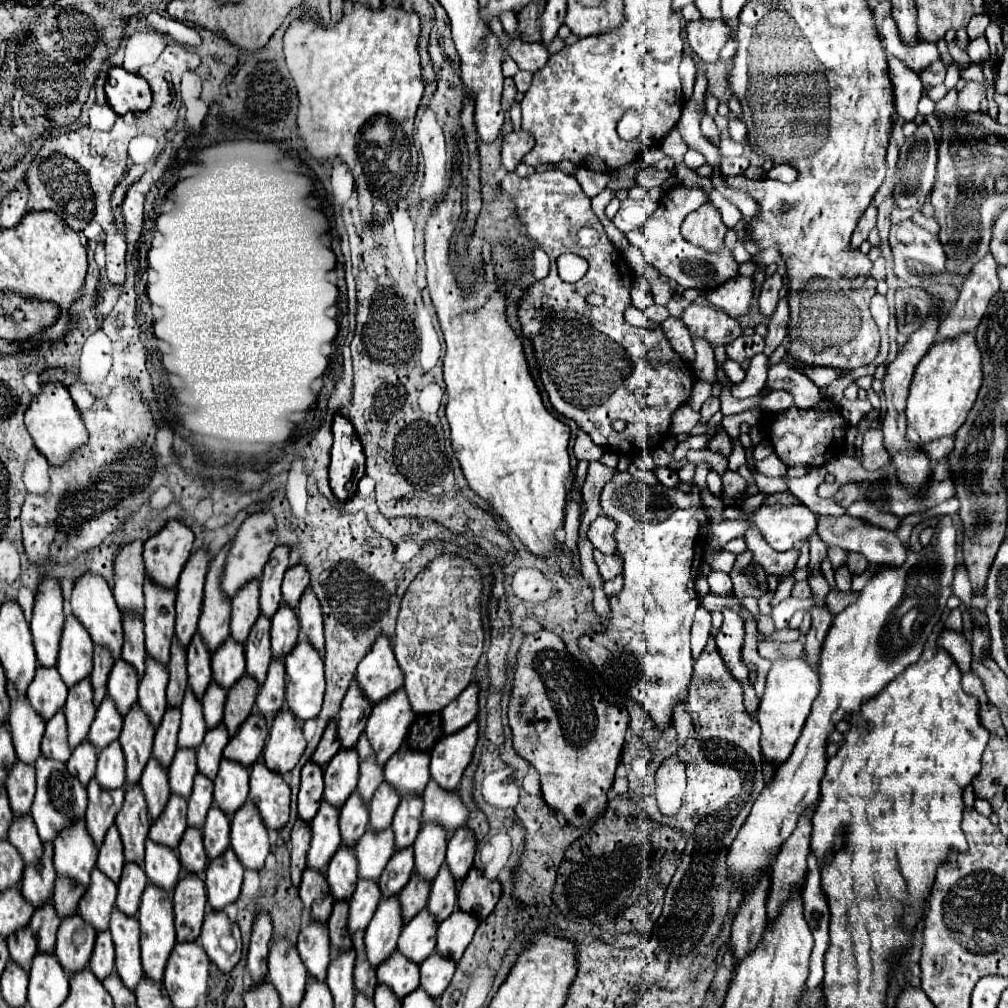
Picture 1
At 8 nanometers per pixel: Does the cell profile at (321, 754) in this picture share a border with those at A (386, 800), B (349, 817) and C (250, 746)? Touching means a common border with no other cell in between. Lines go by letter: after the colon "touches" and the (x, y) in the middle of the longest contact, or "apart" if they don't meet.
A: apart
B: apart
C: apart

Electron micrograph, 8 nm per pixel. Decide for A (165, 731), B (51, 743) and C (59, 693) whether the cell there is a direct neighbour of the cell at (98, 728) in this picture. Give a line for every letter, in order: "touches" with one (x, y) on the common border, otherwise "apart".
A: apart
B: apart
C: apart

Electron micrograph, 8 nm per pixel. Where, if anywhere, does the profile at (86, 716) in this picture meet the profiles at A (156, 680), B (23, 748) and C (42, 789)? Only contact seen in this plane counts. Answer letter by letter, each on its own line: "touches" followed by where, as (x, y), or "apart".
A: apart
B: apart
C: apart

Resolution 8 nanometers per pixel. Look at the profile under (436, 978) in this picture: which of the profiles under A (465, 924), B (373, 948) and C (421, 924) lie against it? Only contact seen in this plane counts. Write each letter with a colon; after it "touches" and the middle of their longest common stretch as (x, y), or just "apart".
A: touches (445, 955)
B: apart
C: touches (426, 956)

